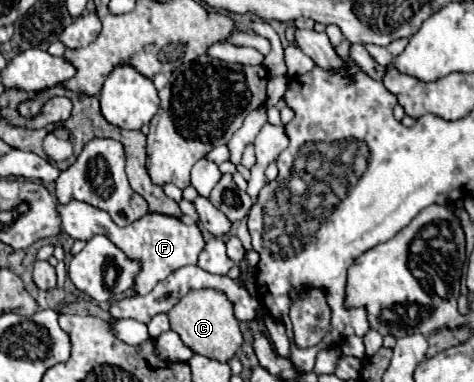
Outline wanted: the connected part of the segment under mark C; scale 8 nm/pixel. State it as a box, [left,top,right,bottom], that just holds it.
[170,289,242,363]

